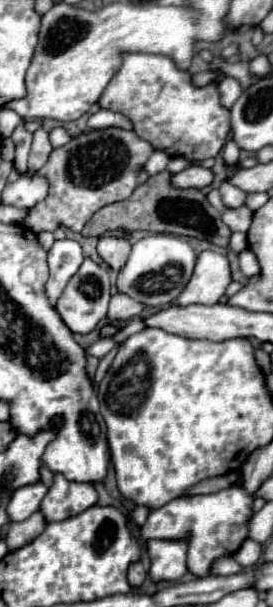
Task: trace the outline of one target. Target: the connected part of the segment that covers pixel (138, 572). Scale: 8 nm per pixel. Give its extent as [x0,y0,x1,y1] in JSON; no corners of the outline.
[128,562,146,588]

